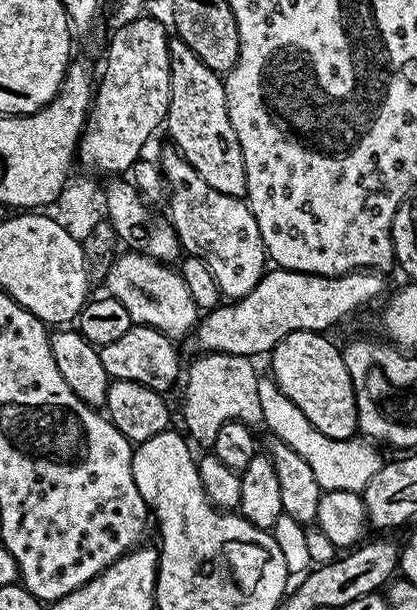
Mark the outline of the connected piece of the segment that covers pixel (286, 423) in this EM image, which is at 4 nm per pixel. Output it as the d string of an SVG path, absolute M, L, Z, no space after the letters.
M261 377L258 381L258 401L262 401L263 426L269 427L276 434L273 436L279 442L290 445L290 449L294 449L294 453L298 453L298 457L302 457L302 461L306 461L306 465L310 465L310 469L314 469L314 477L324 491L363 492L364 486L370 481L370 477L374 477L374 473L378 473L378 469L383 467L386 462L385 456L380 456L378 448L363 443L360 437L328 440L321 431L314 429L314 425L310 425L310 421L306 421L306 413L302 413L302 409L298 409L298 405L294 405L294 401L290 401L286 397L286 393L282 393L282 389L277 385L276 380L271 377Z

